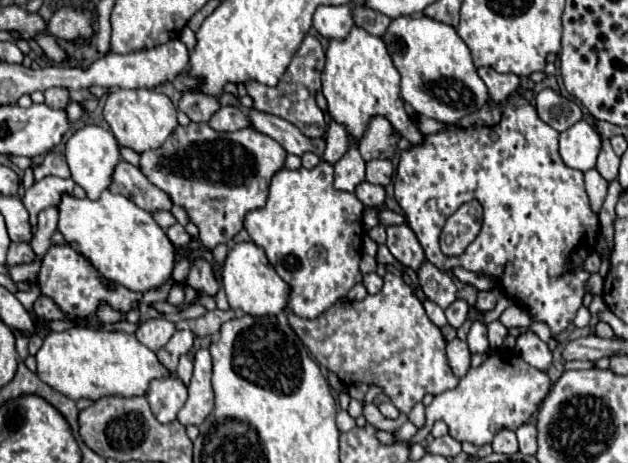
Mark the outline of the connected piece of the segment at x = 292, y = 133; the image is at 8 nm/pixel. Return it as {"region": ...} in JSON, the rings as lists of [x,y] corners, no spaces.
{"region":[[[250,108],[246,116],[248,116],[248,122],[254,130],[270,136],[290,154],[296,154],[296,156],[302,156],[304,152],[314,152],[316,156],[324,154],[326,142],[322,138],[310,140],[310,138],[302,136],[302,132],[298,132],[298,128],[294,128],[294,124],[286,122],[280,116],[258,112],[254,108]]]}

